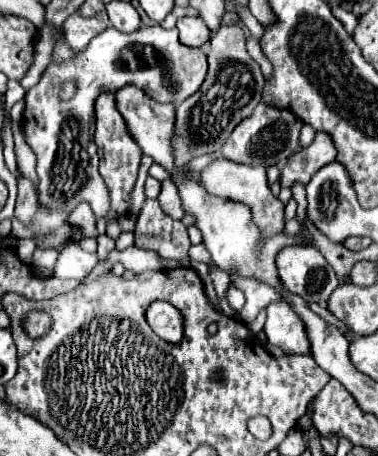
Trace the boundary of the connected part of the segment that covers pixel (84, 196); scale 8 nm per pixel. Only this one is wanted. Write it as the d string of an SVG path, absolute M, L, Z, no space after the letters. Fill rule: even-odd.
M161 25L141 27L135 33L121 33L109 27L67 63L51 63L41 81L25 93L23 111L23 137L37 155L39 205L71 213L79 203L89 203L97 219L105 217L111 199L97 167L99 159L93 141L95 119L91 119L95 99L105 91L135 85L159 103L179 105L201 87L205 75L205 51L201 47L181 45L177 29L163 29ZM65 79L77 81L77 93L69 101L59 97L59 85Z

